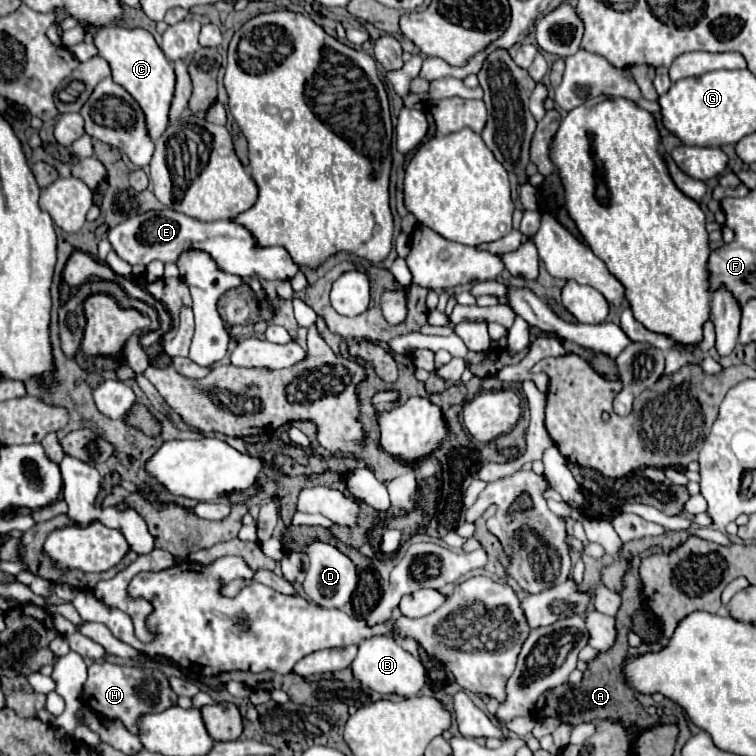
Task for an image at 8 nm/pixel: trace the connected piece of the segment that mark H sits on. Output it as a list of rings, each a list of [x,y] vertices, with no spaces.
[[[94,662],[84,684],[82,702],[104,718],[120,718],[122,724],[136,734],[136,720],[146,712],[162,712],[176,704],[176,694],[168,686],[168,678],[162,670],[152,666],[120,666],[110,662]]]

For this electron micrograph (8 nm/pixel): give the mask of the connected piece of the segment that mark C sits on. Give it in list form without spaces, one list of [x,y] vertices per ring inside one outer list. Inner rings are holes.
[[[110,24],[94,36],[94,46],[98,48],[98,56],[102,56],[110,64],[112,78],[120,86],[124,86],[132,94],[132,98],[142,106],[146,114],[148,134],[152,140],[158,140],[168,126],[168,110],[174,96],[176,76],[174,76],[172,64],[166,60],[154,36],[148,30],[138,26],[126,28],[126,26]]]

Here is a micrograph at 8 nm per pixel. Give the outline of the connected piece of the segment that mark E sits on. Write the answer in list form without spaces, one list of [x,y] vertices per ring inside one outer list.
[[[170,208],[160,210],[160,212],[144,212],[130,220],[124,220],[122,224],[114,226],[108,232],[108,240],[112,248],[118,252],[118,256],[130,264],[146,266],[152,260],[162,260],[168,264],[168,262],[176,262],[180,252],[184,252],[186,248],[198,248],[198,250],[208,252],[224,272],[230,272],[236,276],[256,274],[258,278],[264,278],[264,280],[290,280],[300,270],[300,266],[294,264],[286,248],[282,246],[256,248],[254,236],[246,228],[234,224],[232,220],[198,222]]]

